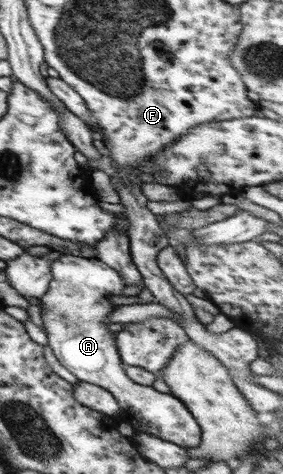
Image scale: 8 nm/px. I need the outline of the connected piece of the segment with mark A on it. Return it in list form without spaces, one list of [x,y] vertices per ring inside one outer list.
[[[62,254],[58,259],[51,261],[51,274],[49,288],[40,298],[40,307],[43,309],[41,318],[46,328],[44,331],[47,333],[48,345],[56,359],[79,380],[107,389],[118,401],[122,418],[131,422],[135,433],[147,433],[183,448],[198,447],[201,442],[201,427],[186,405],[182,404],[176,396],[158,392],[152,386],[138,385],[126,375],[125,365],[115,344],[115,333],[106,328],[111,323],[109,321],[111,309],[118,307],[112,306],[110,298],[126,297],[122,294],[122,289],[126,286],[125,281],[118,275],[117,270],[96,257],[85,258]]]

